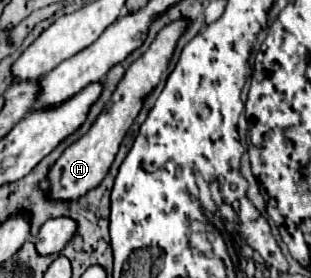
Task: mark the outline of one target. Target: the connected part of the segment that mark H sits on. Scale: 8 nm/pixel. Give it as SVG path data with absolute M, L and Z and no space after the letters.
M177 20L177 22L165 26L163 30L159 30L159 34L155 36L149 50L127 68L123 80L115 88L111 100L103 108L103 112L97 116L97 120L93 122L89 132L83 134L77 142L73 142L59 156L59 160L49 168L47 182L51 188L47 188L47 198L51 198L51 200L75 200L75 198L81 198L83 194L87 194L89 190L93 190L95 186L99 186L99 182L107 176L107 172L113 164L113 158L119 150L123 136L127 134L129 126L137 118L145 96L159 84L161 74L165 72L167 62L173 56L175 44L177 44L181 32L185 30L185 26L187 26L187 20Z

